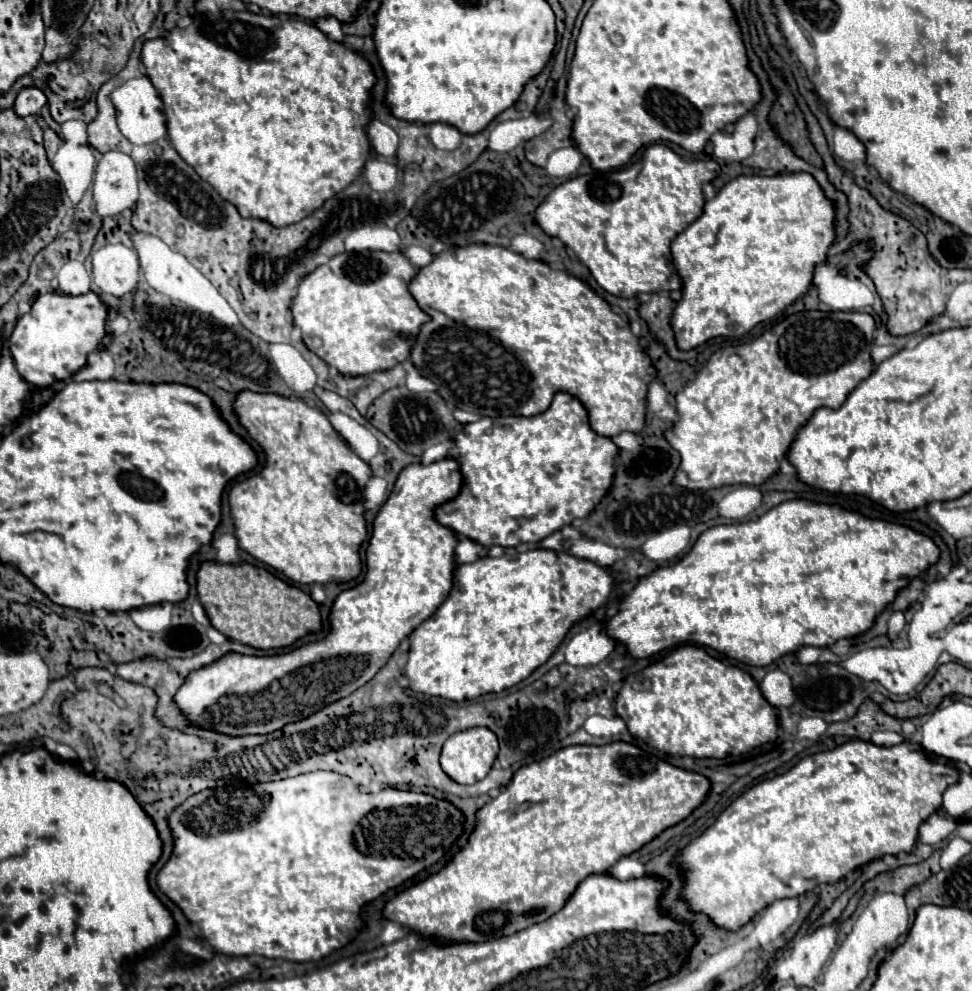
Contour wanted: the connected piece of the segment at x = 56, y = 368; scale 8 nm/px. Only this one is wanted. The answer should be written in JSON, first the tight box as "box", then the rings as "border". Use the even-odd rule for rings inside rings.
{"box":[10,292,108,408],"border":[[[46,292],[36,298],[32,310],[18,318],[18,324],[10,338],[12,358],[18,374],[34,386],[26,408],[44,406],[50,396],[56,394],[56,382],[70,380],[72,374],[88,364],[90,352],[104,350],[104,338],[108,320],[108,304],[104,304],[94,292],[70,296],[62,292]]]}

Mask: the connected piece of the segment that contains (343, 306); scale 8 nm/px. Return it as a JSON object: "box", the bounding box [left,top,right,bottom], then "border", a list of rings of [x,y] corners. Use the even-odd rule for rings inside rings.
{"box":[292,252,430,376],"border":[[[344,252],[318,266],[300,282],[298,296],[292,302],[294,324],[302,330],[302,340],[308,350],[320,356],[328,366],[336,366],[336,370],[346,376],[364,376],[388,370],[408,360],[422,324],[430,320],[408,290],[416,272],[418,268],[402,252]]]}

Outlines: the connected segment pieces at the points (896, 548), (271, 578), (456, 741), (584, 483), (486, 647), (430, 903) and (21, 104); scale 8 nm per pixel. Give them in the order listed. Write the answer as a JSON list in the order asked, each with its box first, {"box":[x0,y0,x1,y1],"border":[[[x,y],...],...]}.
[{"box":[604,500,940,666],"border":[[[788,500],[788,502],[774,506],[758,520],[742,522],[742,524],[728,524],[728,526],[714,526],[714,528],[702,532],[700,538],[696,540],[696,544],[692,546],[692,550],[682,560],[678,560],[672,566],[658,568],[650,576],[640,578],[638,586],[620,604],[618,614],[604,624],[604,630],[608,632],[610,638],[624,644],[634,658],[648,658],[652,654],[662,652],[664,648],[672,648],[672,646],[680,646],[680,644],[698,644],[698,646],[708,646],[712,650],[724,652],[730,658],[736,658],[738,662],[744,662],[750,666],[768,666],[774,660],[778,660],[780,656],[796,652],[802,646],[826,648],[826,646],[832,646],[840,638],[854,638],[854,636],[864,634],[866,630],[872,628],[872,624],[888,608],[888,604],[894,602],[896,594],[902,588],[906,588],[918,574],[922,574],[932,564],[936,564],[938,558],[940,558],[940,548],[932,542],[932,538],[928,538],[926,534],[916,532],[908,526],[878,520],[878,518],[866,518],[860,512],[844,510],[838,504],[830,506],[830,504],[810,502],[810,500]]]},{"box":[198,562,322,650],"border":[[[204,562],[198,570],[198,596],[210,624],[226,638],[258,650],[286,648],[296,640],[322,630],[318,604],[300,588],[290,586],[266,568],[250,564],[212,564]]]},{"box":[440,728,496,784],"border":[[[470,728],[452,734],[444,742],[440,766],[458,784],[474,784],[490,772],[496,754],[496,734],[488,728]]]},{"box":[436,392,618,548],"border":[[[558,392],[550,408],[538,416],[498,416],[466,424],[464,430],[454,436],[454,442],[456,446],[448,456],[460,462],[464,486],[454,500],[436,510],[436,520],[482,546],[514,548],[518,544],[538,544],[576,518],[586,518],[610,490],[616,472],[614,460],[618,446],[592,430],[588,410],[578,398],[566,392]]]},{"box":[404,548,614,702],"border":[[[528,548],[522,552],[506,552],[500,558],[492,558],[492,556],[484,556],[472,564],[462,564],[458,566],[458,570],[454,572],[454,588],[450,592],[450,596],[442,602],[442,606],[426,620],[422,622],[412,634],[410,634],[410,652],[408,652],[408,662],[404,666],[404,676],[410,680],[410,688],[422,694],[430,694],[430,696],[442,696],[454,702],[462,702],[462,700],[472,700],[478,698],[482,694],[488,692],[502,692],[514,684],[518,684],[520,680],[528,678],[538,666],[542,666],[560,646],[560,642],[564,640],[564,636],[568,634],[568,630],[584,620],[586,616],[590,616],[592,612],[596,612],[598,608],[606,606],[612,600],[614,594],[614,572],[610,568],[604,568],[596,562],[590,562],[586,558],[578,558],[572,556],[568,552],[554,552],[554,550],[546,550],[546,548]]]},{"box":[384,742,710,942],"border":[[[610,742],[604,746],[568,746],[562,748],[558,752],[554,752],[552,756],[540,760],[540,762],[532,762],[528,766],[522,766],[516,776],[512,778],[512,782],[504,788],[504,792],[500,796],[496,796],[494,800],[490,800],[484,808],[480,808],[476,812],[476,830],[472,832],[466,848],[462,848],[452,862],[448,862],[440,872],[432,874],[430,878],[414,884],[412,888],[400,892],[396,898],[392,898],[386,906],[384,906],[384,916],[388,920],[396,920],[408,928],[412,928],[418,934],[424,934],[428,938],[440,938],[440,942],[484,942],[488,938],[498,938],[498,936],[508,936],[514,934],[518,930],[524,930],[532,924],[544,922],[550,916],[554,916],[556,912],[562,910],[562,906],[570,900],[570,896],[574,894],[574,890],[578,888],[578,884],[588,878],[590,874],[600,874],[610,870],[620,858],[640,850],[642,846],[646,846],[648,842],[652,842],[656,836],[660,836],[666,828],[676,826],[678,822],[682,822],[684,818],[688,818],[706,798],[710,792],[710,780],[702,774],[696,772],[688,772],[682,768],[676,768],[664,760],[658,760],[656,756],[646,754],[644,750],[640,750],[634,744],[626,744],[626,742]]]},{"box":[14,88,46,116],"border":[[[24,88],[24,90],[20,90],[20,94],[14,102],[14,110],[18,116],[30,116],[30,114],[38,114],[44,104],[46,104],[46,96],[42,90]]]}]

